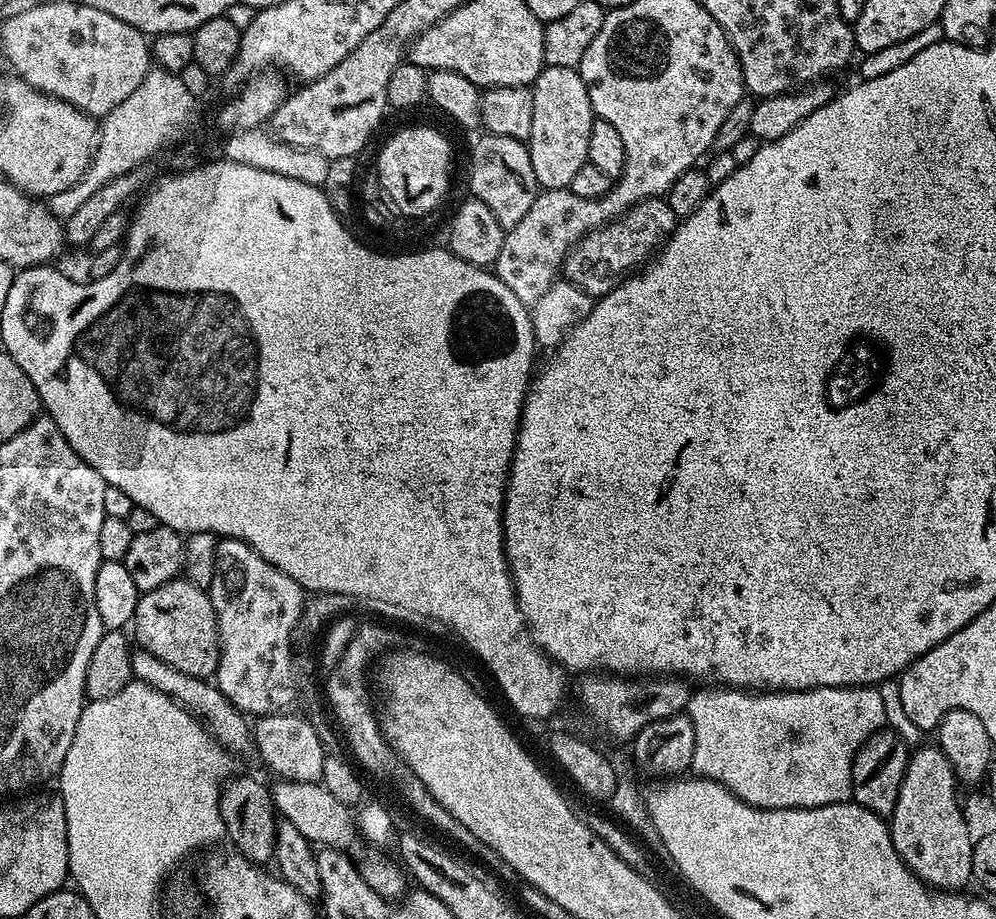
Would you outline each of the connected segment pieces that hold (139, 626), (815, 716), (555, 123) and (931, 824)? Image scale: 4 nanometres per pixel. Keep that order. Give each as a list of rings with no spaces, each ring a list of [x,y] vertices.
[[[177,578],[141,595],[130,625],[137,645],[185,674],[212,678],[220,661],[220,635],[211,595],[186,578]]]
[[[704,686],[693,691],[686,714],[694,726],[691,771],[729,788],[755,808],[817,808],[852,800],[852,763],[856,752],[887,725],[879,687],[807,688],[801,692],[766,692]]]
[[[546,66],[530,87],[534,98],[534,123],[530,126],[526,143],[530,163],[534,166],[534,178],[544,190],[567,188],[570,178],[588,163],[590,126],[594,119],[590,94],[579,71],[562,66]]]
[[[938,746],[924,747],[917,747],[909,755],[898,806],[894,806],[890,817],[890,835],[894,850],[898,850],[902,862],[906,862],[917,880],[933,890],[960,890],[967,880],[973,879],[974,835],[956,801],[958,781],[948,755]]]

